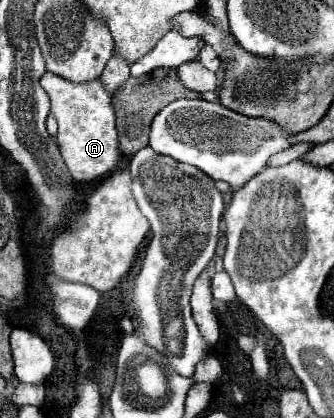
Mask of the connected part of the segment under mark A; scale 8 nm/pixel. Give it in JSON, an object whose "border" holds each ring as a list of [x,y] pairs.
{"border":[[[49,71],[43,73],[41,87],[51,99],[51,113],[59,123],[57,143],[73,179],[95,181],[109,175],[121,161],[111,93],[99,79],[93,79],[89,83],[71,83]]]}

